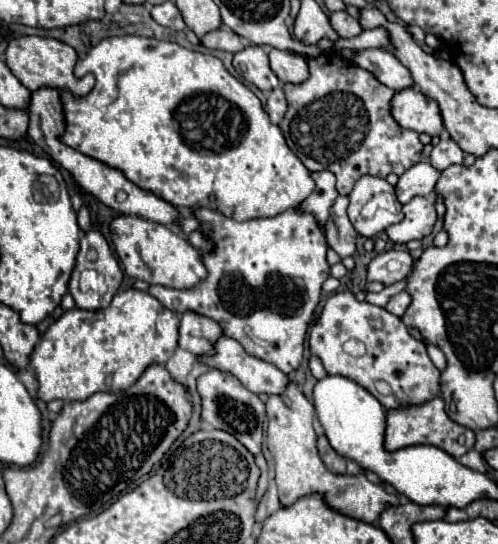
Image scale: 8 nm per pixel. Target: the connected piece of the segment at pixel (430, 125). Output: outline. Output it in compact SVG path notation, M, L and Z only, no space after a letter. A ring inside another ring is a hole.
M413 87L395 93L391 101L391 113L401 127L415 133L427 133L435 137L445 129L439 105Z

